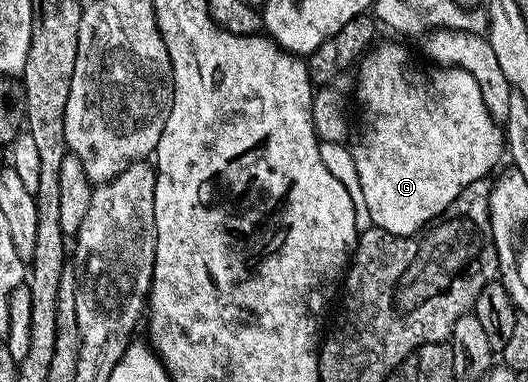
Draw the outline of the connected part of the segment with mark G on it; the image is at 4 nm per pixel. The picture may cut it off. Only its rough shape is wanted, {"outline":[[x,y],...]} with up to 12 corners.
{"outline":[[372,45],[349,149],[370,225],[409,236],[504,157],[459,66]]}

